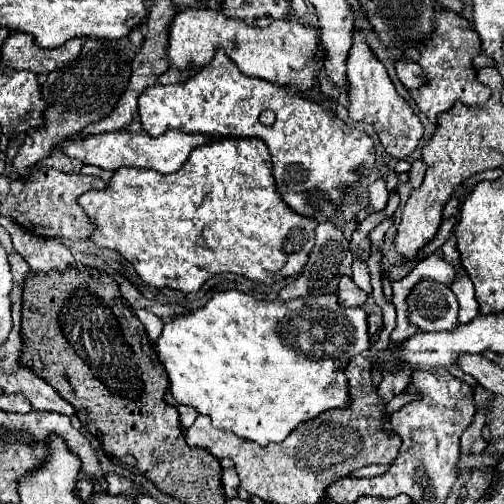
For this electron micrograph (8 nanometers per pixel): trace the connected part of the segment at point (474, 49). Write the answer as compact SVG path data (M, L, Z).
M441 10L435 16L435 34L427 42L427 46L423 46L421 50L415 48L407 50L407 56L415 60L427 74L427 84L421 86L419 90L411 90L411 96L419 112L423 112L429 118L429 122L435 122L437 114L447 112L457 100L461 100L467 106L485 104L489 100L491 90L481 82L477 82L475 68L471 64L471 60L479 52L481 52L481 42L477 32L471 30L471 24L465 18L451 14L447 10Z

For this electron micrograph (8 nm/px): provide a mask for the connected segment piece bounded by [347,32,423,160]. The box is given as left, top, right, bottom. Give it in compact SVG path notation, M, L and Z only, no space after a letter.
M355 32L353 36L353 46L347 58L347 80L349 80L349 90L347 90L349 118L355 122L371 124L389 156L399 160L411 156L413 150L417 148L417 142L423 136L421 120L415 116L413 108L397 94L385 66L375 58L361 32Z

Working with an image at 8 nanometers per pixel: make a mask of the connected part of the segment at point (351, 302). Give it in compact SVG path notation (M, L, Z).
M343 276L339 280L339 302L343 302L345 308L349 306L363 306L365 300L367 300L367 294L363 294L363 290L349 278L349 276Z

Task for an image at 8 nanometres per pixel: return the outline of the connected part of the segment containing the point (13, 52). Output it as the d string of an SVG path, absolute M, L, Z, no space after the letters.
M11 32L7 42L1 46L1 58L3 64L9 68L47 74L75 60L79 56L79 50L81 50L79 38L71 38L59 48L45 50L33 42L33 36L25 32Z

